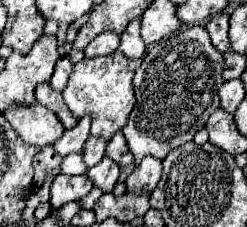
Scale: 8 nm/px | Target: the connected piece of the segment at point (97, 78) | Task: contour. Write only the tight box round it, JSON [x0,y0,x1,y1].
[63,51,141,141]

